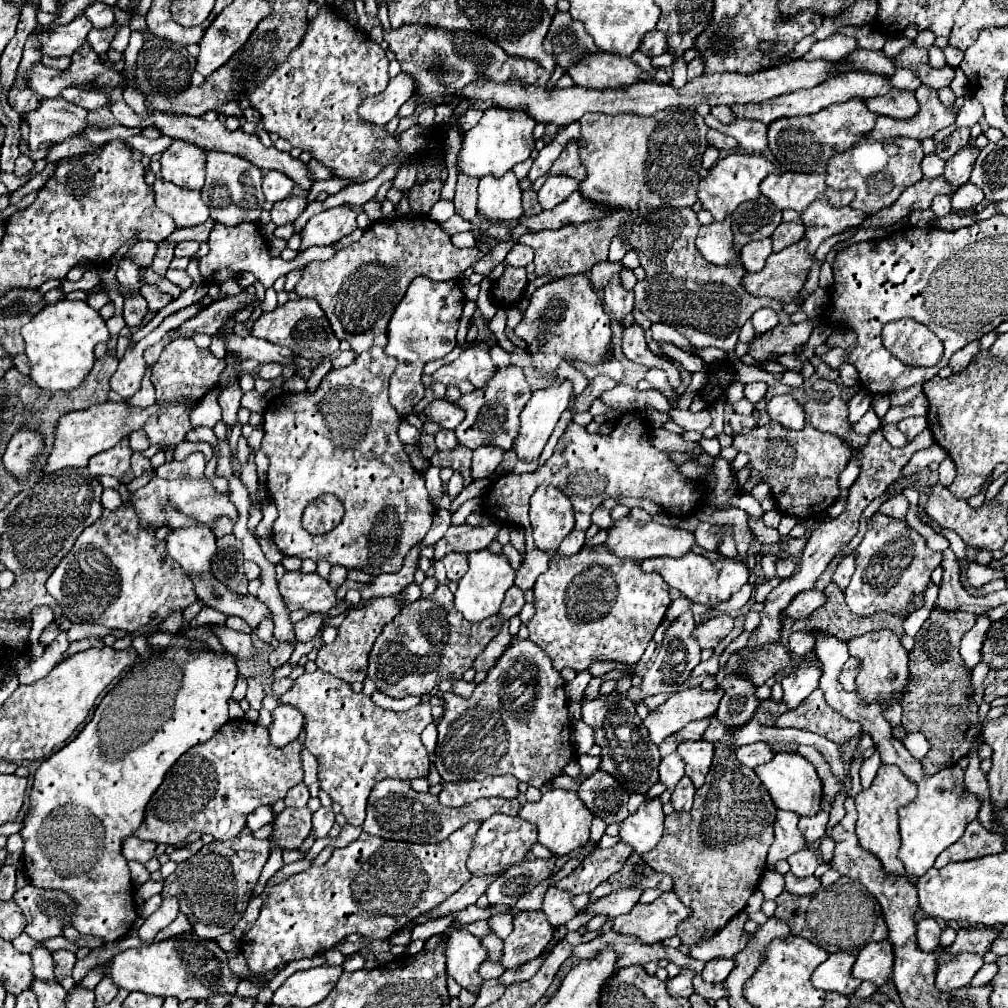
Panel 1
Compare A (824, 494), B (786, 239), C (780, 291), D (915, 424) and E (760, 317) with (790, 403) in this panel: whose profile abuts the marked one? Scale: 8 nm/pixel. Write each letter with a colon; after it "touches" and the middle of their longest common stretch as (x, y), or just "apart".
A: touches (787, 428)
B: apart
C: apart
D: apart
E: apart

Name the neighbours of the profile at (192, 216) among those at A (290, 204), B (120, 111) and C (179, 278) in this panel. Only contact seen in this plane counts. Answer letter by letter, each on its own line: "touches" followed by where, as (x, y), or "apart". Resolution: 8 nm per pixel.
A: apart
B: apart
C: apart

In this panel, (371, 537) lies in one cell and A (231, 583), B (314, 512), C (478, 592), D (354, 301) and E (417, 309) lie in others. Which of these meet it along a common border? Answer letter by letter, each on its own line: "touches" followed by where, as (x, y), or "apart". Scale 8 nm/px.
A: apart
B: touches (335, 526)
C: apart
D: touches (370, 349)
E: touches (388, 382)

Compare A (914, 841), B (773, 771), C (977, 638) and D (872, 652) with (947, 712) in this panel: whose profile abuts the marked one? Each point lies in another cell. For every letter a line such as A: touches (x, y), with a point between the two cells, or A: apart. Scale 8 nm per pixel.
A: touches (941, 769)
B: apart
C: touches (960, 643)
D: touches (909, 675)

